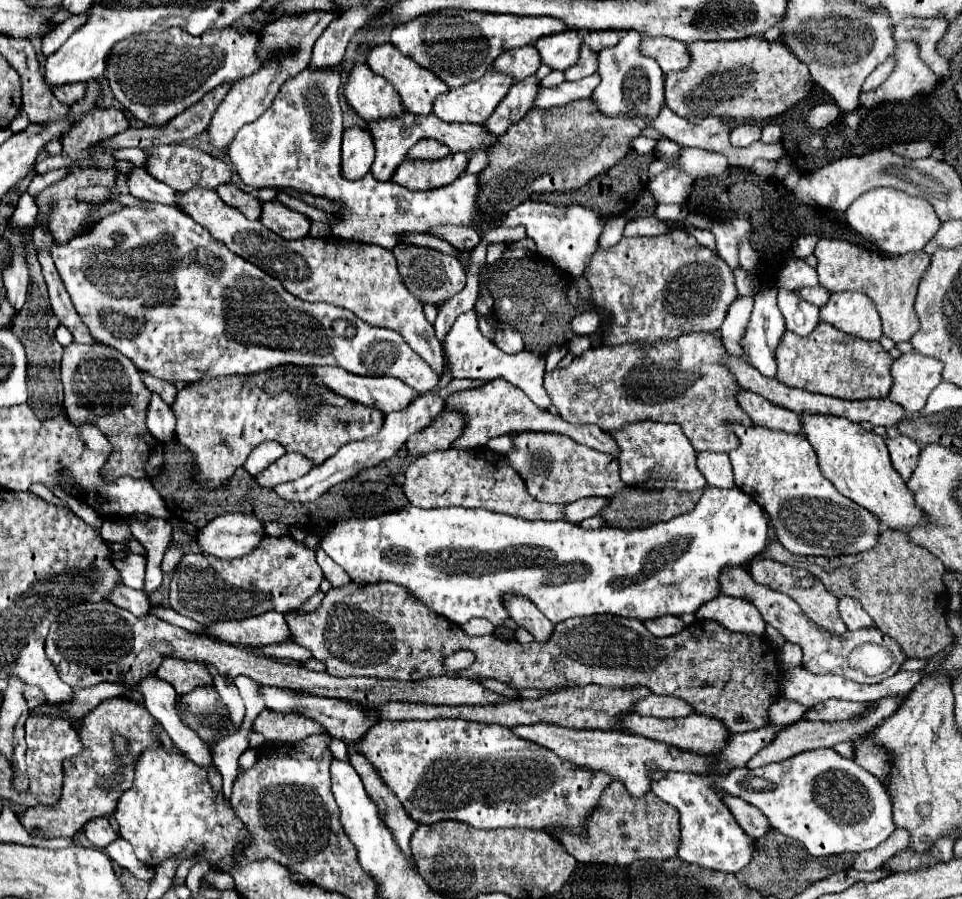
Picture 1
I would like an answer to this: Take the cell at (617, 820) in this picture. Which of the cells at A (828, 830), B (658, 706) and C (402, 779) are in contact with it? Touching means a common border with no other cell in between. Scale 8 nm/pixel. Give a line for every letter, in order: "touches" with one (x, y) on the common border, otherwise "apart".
A: touches (678, 816)
B: apart
C: touches (587, 819)

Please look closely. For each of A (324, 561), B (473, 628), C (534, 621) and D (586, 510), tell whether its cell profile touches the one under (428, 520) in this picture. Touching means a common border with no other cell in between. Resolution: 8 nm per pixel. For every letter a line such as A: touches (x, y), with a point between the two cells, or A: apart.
A: touches (336, 562)
B: touches (481, 617)
C: touches (530, 601)
D: touches (571, 522)

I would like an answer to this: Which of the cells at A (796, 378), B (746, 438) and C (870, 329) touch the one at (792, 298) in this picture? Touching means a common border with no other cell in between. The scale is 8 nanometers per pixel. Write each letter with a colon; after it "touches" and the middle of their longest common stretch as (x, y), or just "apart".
A: touches (803, 336)
B: apart
C: touches (818, 315)

